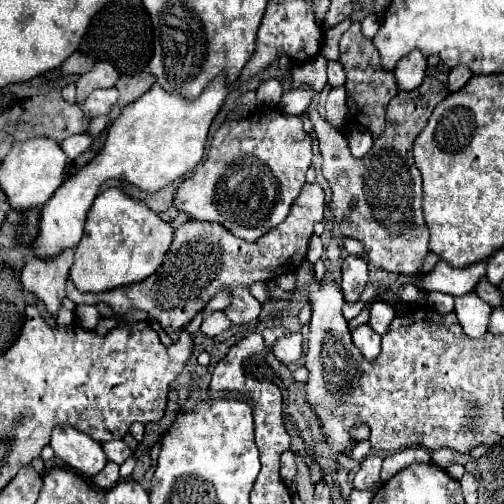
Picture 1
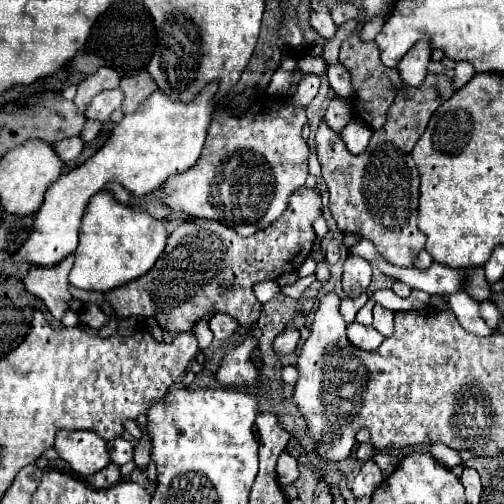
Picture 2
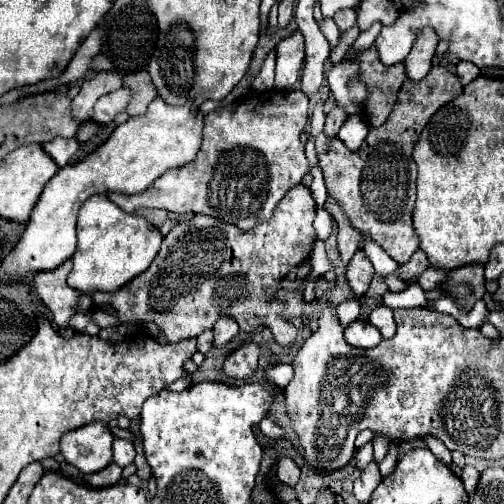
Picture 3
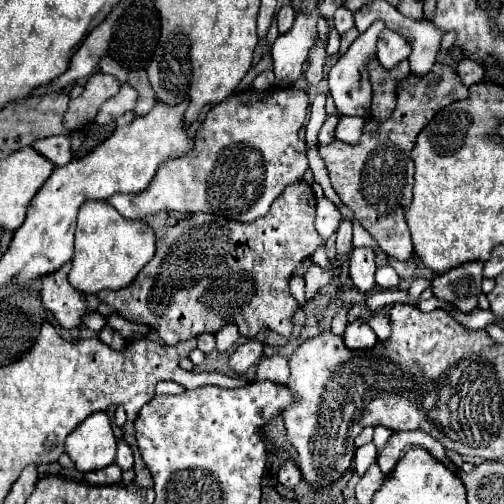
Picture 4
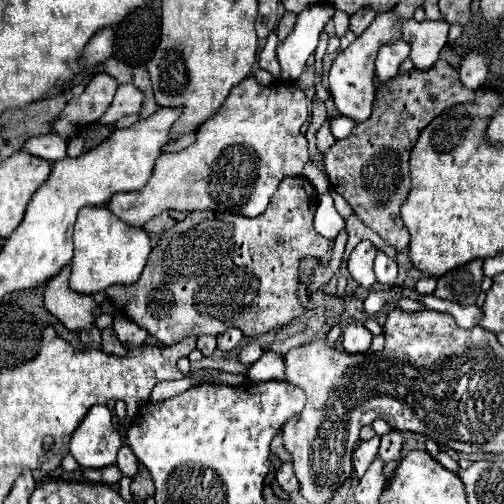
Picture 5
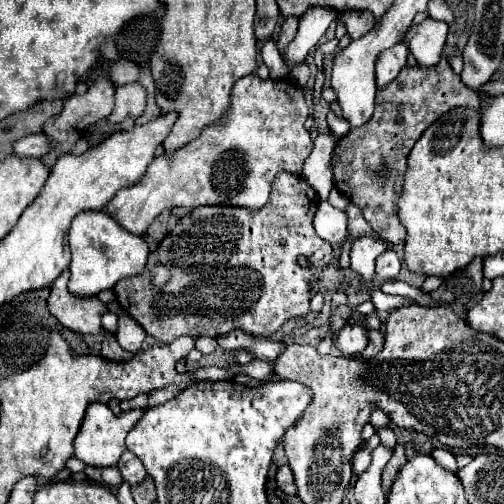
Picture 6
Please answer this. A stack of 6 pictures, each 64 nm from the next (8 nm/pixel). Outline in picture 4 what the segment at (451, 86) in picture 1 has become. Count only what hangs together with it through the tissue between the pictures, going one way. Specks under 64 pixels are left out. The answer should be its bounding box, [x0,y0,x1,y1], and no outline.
[458,58,484,86]

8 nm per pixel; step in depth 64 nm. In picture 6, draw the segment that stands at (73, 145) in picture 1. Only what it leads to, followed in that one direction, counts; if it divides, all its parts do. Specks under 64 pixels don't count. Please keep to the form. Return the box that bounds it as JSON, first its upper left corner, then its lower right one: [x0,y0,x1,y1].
[14,132,50,158]

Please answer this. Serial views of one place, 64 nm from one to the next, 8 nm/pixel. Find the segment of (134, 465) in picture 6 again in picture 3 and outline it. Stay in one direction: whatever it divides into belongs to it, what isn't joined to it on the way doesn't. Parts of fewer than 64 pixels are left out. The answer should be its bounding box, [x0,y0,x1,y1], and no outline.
[114,438,134,468]

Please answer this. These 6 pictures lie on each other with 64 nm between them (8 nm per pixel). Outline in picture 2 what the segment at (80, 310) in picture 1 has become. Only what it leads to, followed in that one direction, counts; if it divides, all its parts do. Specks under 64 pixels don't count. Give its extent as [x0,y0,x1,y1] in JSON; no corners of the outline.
[80,304,106,328]

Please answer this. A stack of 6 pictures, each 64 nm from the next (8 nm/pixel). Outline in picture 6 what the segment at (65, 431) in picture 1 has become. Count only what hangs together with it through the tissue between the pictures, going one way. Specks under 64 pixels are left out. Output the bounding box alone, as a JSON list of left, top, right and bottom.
[74,402,144,466]

